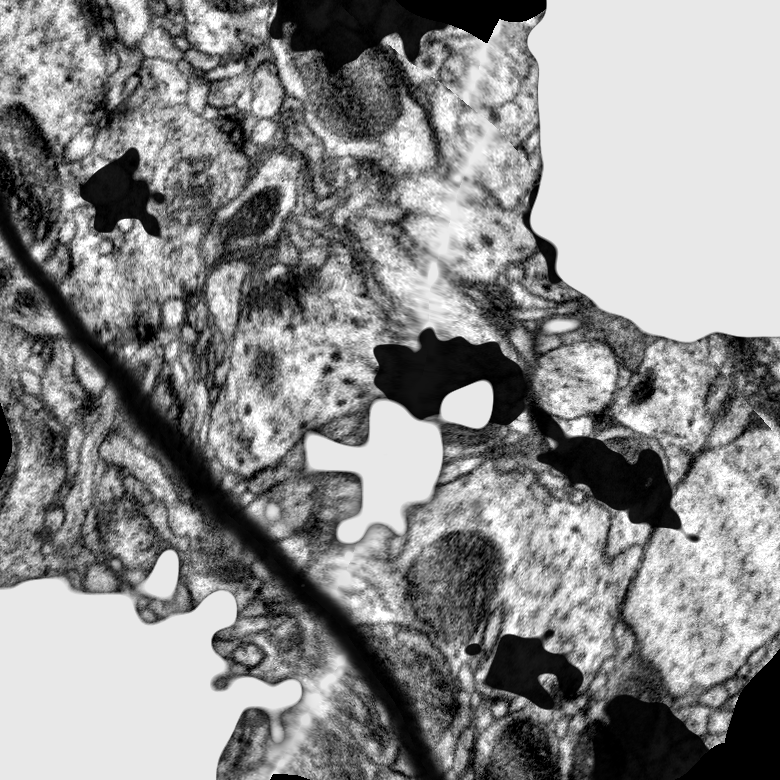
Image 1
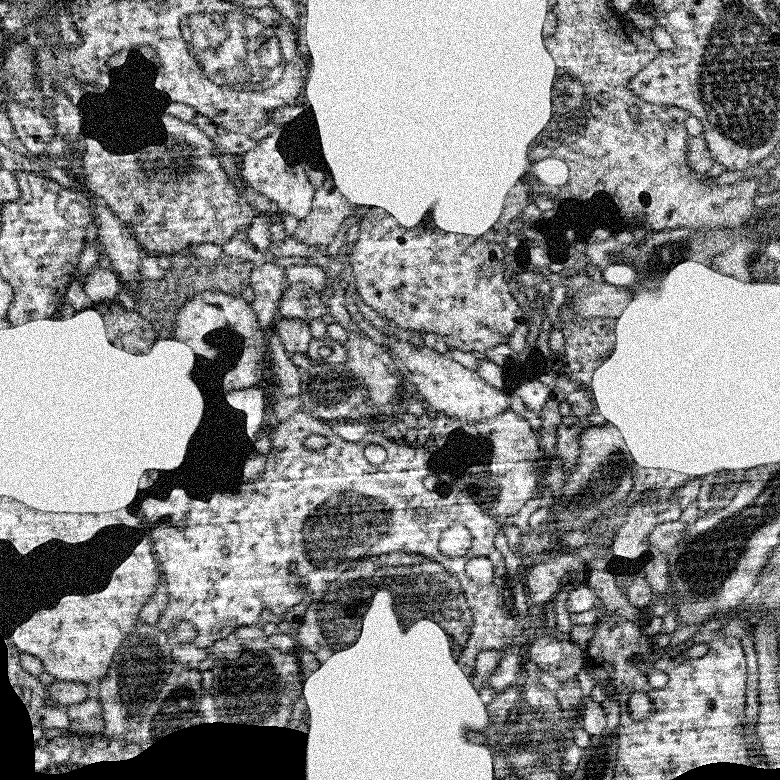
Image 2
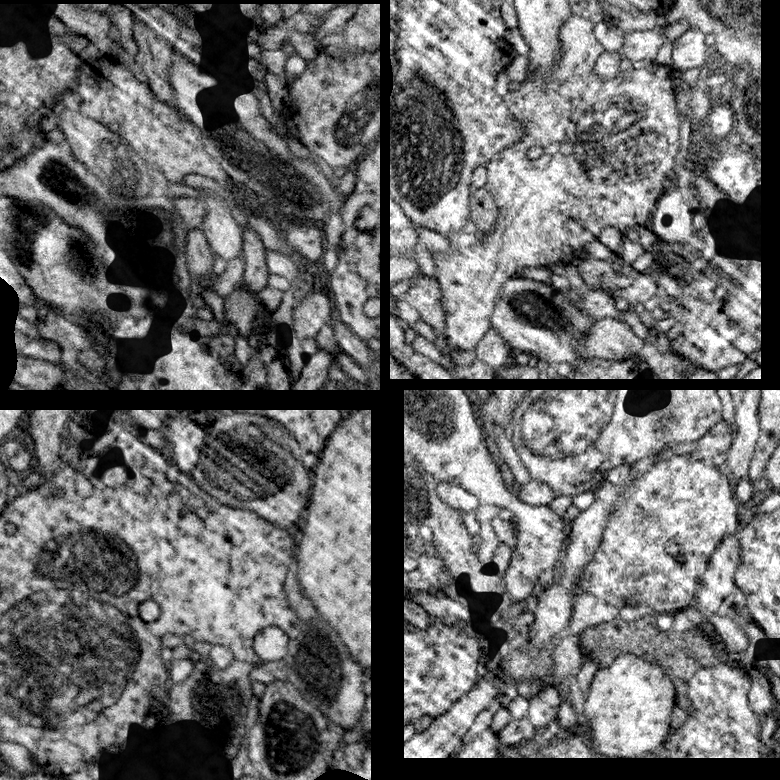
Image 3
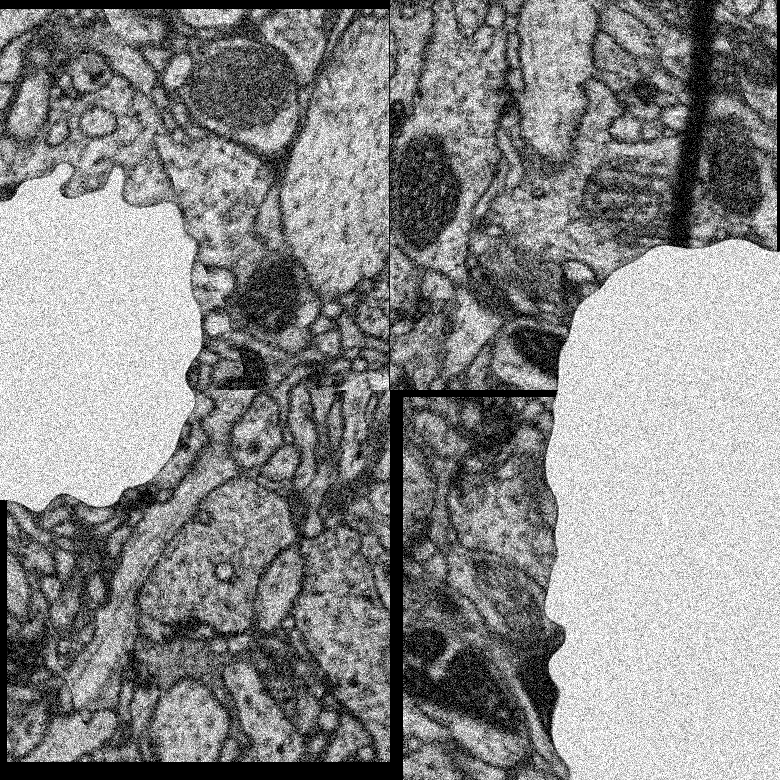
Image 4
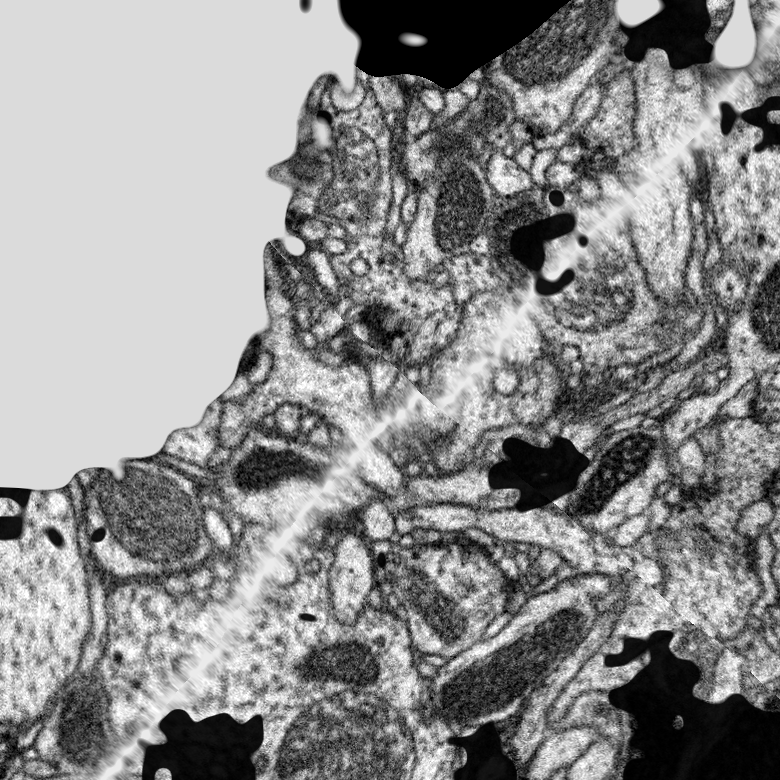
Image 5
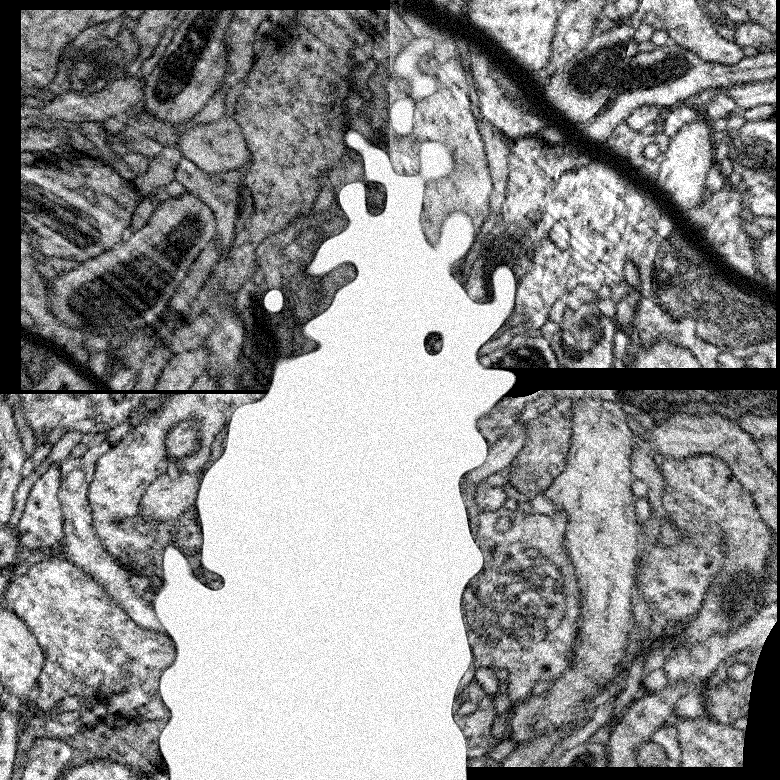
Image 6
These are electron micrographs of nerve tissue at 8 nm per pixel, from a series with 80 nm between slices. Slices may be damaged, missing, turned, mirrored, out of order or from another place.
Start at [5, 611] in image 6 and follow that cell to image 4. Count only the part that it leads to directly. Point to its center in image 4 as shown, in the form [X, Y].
[280, 585]

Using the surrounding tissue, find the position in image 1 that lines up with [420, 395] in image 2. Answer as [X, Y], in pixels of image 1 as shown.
[331, 493]

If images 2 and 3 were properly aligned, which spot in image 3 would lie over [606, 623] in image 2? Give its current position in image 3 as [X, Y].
[246, 285]

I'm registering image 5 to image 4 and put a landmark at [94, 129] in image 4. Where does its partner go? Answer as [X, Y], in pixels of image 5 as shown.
[290, 577]

